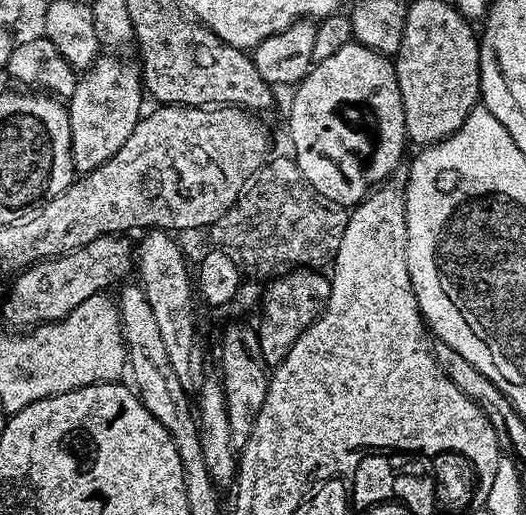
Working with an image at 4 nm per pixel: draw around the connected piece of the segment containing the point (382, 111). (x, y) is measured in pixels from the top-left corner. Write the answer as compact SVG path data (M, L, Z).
M351 43L342 47L340 51L336 51L336 55L332 55L331 58L317 62L311 68L309 75L304 80L298 82L293 93L294 98L290 101L290 141L294 144L294 150L292 150L294 162L300 167L304 179L310 184L311 189L322 200L331 201L343 207L358 205L370 194L371 189L383 184L389 178L386 176L401 163L402 152L405 151L406 145L408 146L406 124L404 123L404 107L402 106L402 96L400 95L398 80L394 74L394 61L389 56L372 51L368 47Z

